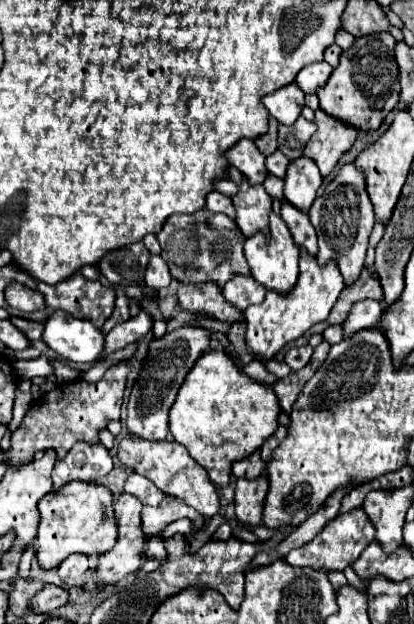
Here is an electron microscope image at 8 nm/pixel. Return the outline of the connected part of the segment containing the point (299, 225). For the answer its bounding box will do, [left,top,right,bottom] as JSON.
[281,199,317,255]

